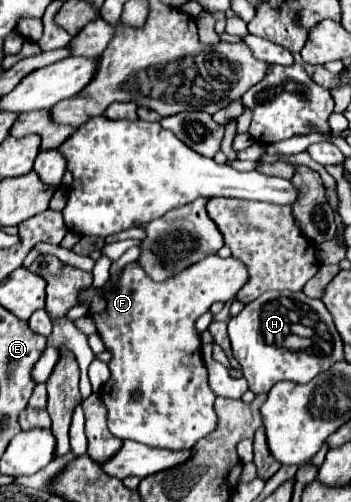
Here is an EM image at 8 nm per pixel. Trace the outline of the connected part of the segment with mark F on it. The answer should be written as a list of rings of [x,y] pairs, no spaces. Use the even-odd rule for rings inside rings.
[[[209,255],[203,261],[193,263],[193,267],[189,265],[189,269],[177,273],[177,277],[169,277],[165,283],[155,283],[145,271],[141,271],[141,265],[133,261],[119,271],[115,281],[109,279],[101,289],[93,285],[89,289],[81,289],[79,305],[89,309],[89,317],[95,321],[105,349],[111,353],[111,377],[101,387],[101,399],[107,407],[109,431],[115,437],[177,451],[191,449],[217,427],[217,415],[213,411],[215,395],[207,385],[207,369],[201,357],[201,335],[195,329],[195,321],[199,315],[207,313],[215,301],[233,299],[247,279],[247,267],[241,261]],[[135,391],[139,391],[137,399],[133,397]]]

